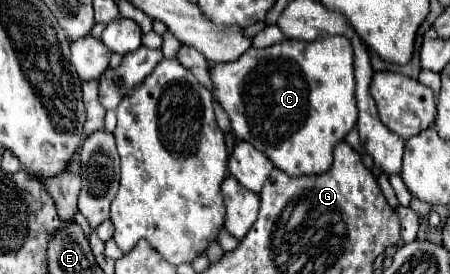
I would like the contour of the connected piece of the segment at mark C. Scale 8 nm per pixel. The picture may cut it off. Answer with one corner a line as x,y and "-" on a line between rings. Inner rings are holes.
322,35
322,39
318,39
314,43
308,43
308,41
288,41
286,39
286,41
282,41
278,45
272,45
268,49
248,49
234,63
220,63
220,65
216,65
210,71
210,77
212,77
214,89
216,89
216,97
218,97
218,101
222,103
224,111
230,117
230,125
232,125
232,131
234,131
236,139
246,139
246,141
254,143
254,147
258,147
262,153
266,153
270,157
270,161
278,169
282,169
286,175
290,175
290,177
328,171
330,163
332,163
334,143
344,139
346,133
356,125
356,97
354,97
356,81
354,81
354,53
352,51
354,49
352,49
352,43
348,41
348,37
342,37
342,35

